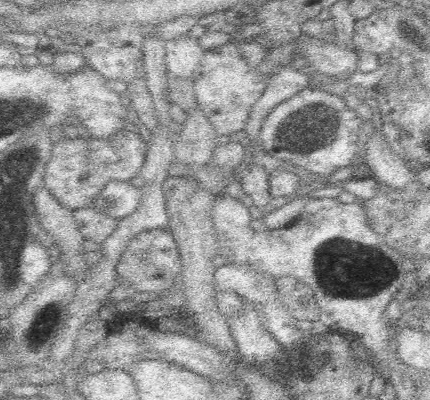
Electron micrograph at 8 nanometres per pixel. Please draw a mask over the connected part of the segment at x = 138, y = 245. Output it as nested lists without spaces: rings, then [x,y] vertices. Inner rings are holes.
[[[150,229],[150,231],[142,231],[138,237],[134,237],[128,244],[128,249],[121,253],[120,263],[118,263],[118,275],[132,283],[136,289],[136,293],[164,293],[170,289],[170,283],[174,281],[174,277],[180,273],[180,253],[178,246],[172,233],[166,229]]]

